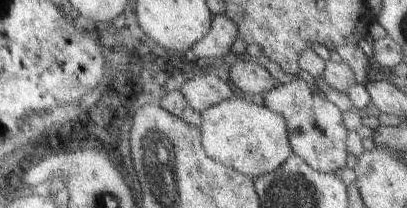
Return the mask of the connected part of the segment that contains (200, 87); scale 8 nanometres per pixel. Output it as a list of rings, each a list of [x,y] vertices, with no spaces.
[[[212,74],[192,77],[178,89],[188,107],[200,113],[211,105],[232,97],[232,89],[224,80]]]

